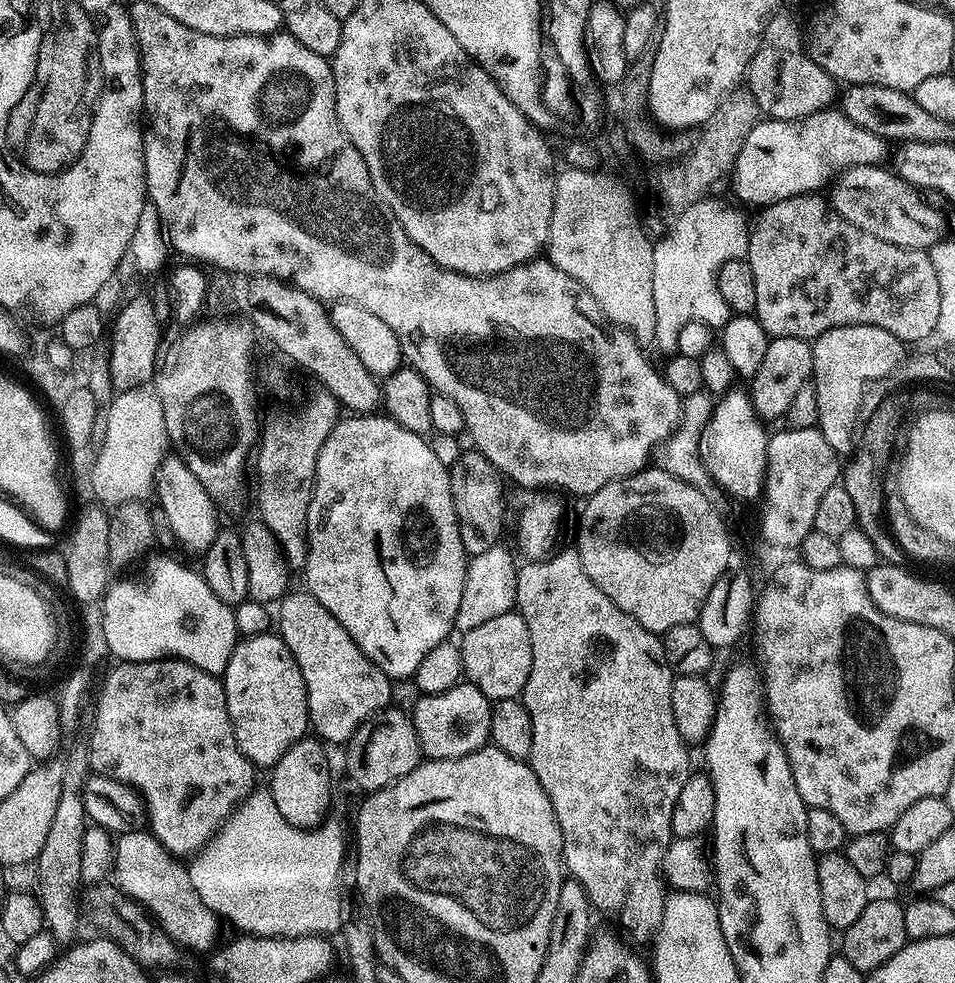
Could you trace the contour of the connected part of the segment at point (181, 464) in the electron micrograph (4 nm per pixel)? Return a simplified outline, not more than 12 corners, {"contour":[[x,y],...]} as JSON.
{"contour":[[169,454],[154,496],[177,545],[203,554],[218,506],[186,462]]}

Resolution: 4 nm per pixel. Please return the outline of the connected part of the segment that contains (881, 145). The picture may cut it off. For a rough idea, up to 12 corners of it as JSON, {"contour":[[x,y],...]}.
{"contour":[[840,110],[764,118],[730,172],[741,205],[883,165],[889,141]]}

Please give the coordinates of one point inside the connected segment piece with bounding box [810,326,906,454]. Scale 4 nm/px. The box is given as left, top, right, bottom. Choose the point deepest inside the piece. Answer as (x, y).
(844, 360)

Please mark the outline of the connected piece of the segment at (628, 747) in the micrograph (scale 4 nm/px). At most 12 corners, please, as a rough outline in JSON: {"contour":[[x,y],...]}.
{"contour":[[519,565],[563,867],[655,937],[690,775],[663,639]]}

